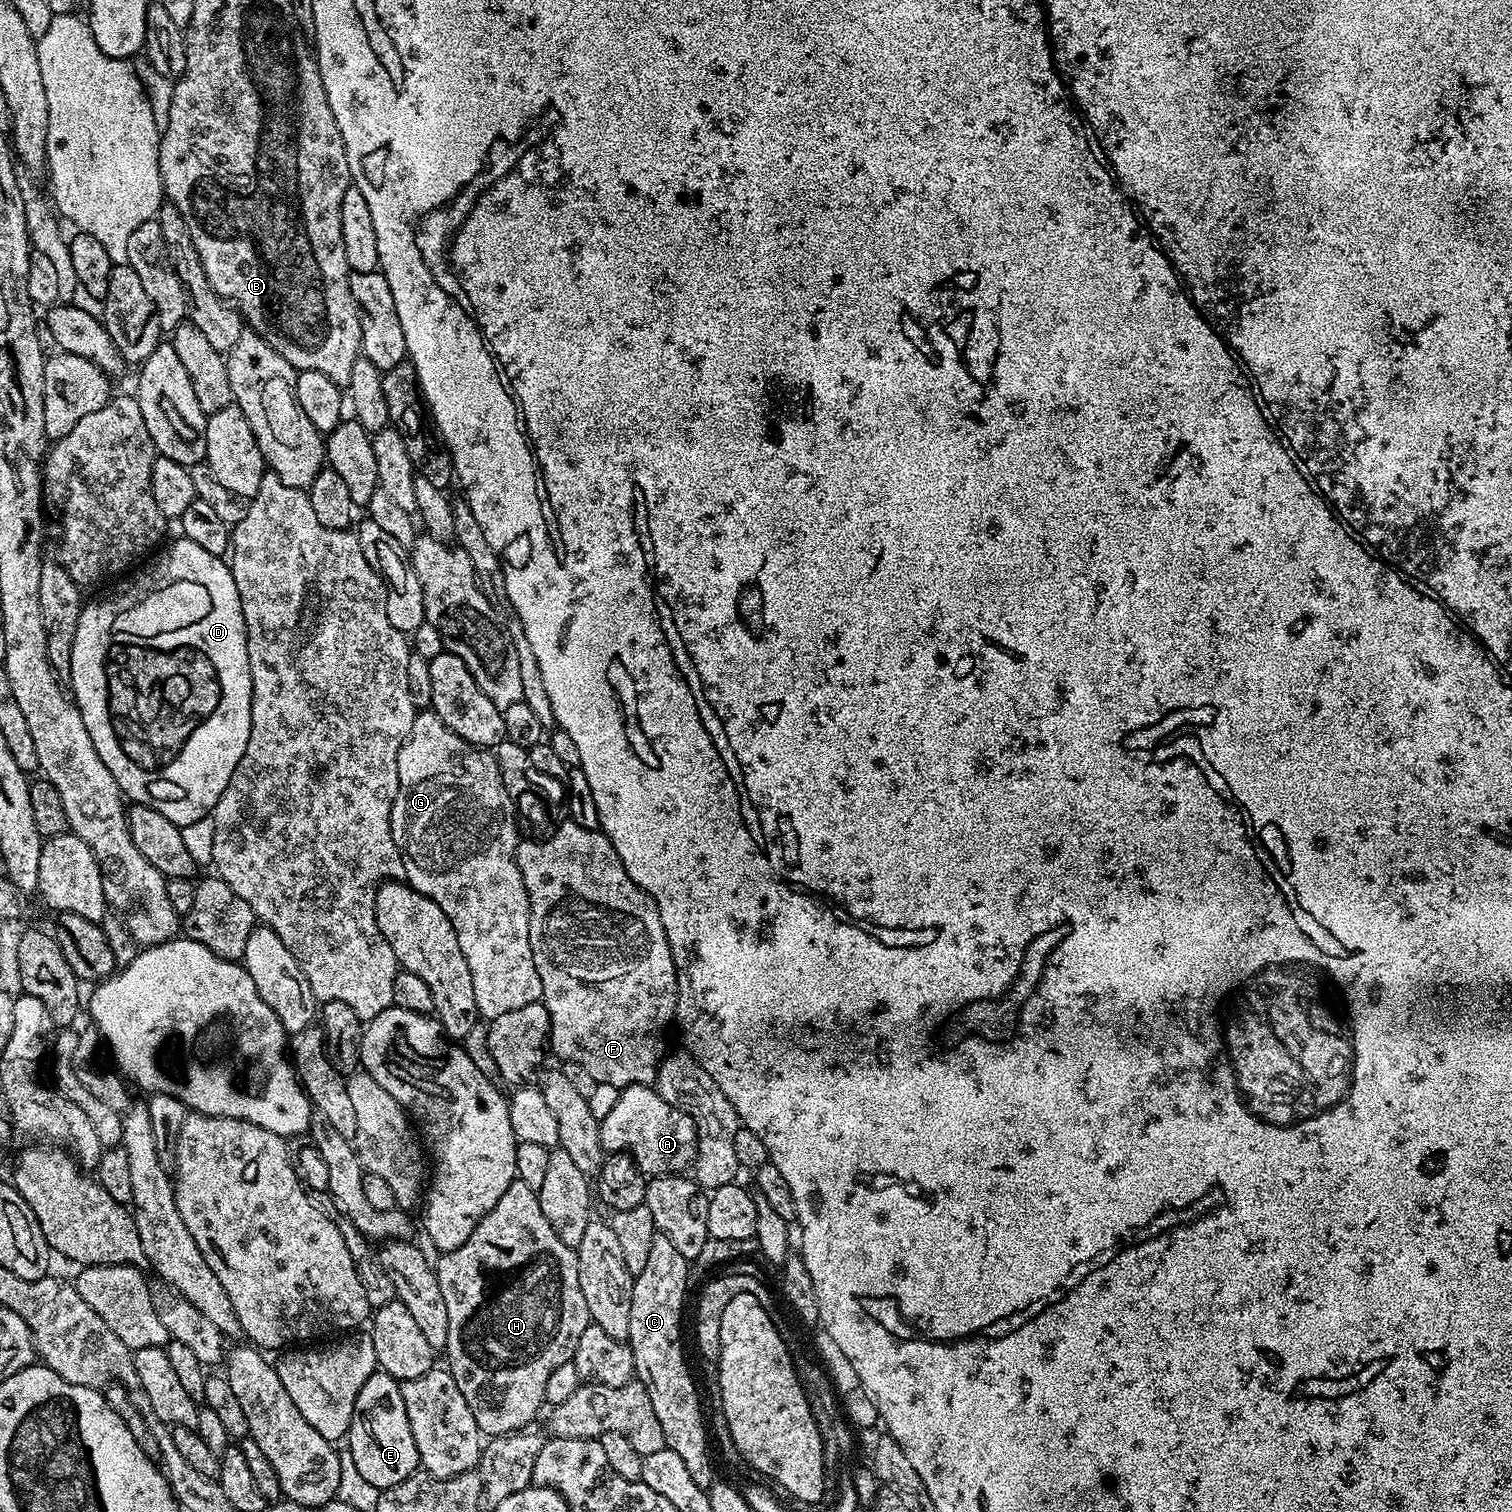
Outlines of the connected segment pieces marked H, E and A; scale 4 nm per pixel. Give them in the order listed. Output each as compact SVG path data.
M517 1178L498 1198L498 1206L474 1226L474 1234L462 1246L439 1253L438 1259L434 1267L449 1319L448 1372L458 1382L458 1390L462 1390L462 1398L466 1398L466 1406L470 1406L470 1414L474 1414L474 1422L485 1437L519 1433L529 1427L540 1407L545 1407L544 1391L550 1374L572 1359L578 1338L590 1322L586 1298L578 1286L576 1249L554 1234L554 1226L542 1214L538 1193Z
M379 1370L372 1372L370 1378L366 1378L366 1386L362 1386L362 1390L358 1390L358 1398L354 1402L354 1414L346 1437L347 1444L347 1455L354 1458L354 1466L358 1466L358 1474L362 1474L362 1478L366 1478L366 1482L370 1482L370 1486L374 1486L378 1490L402 1482L410 1473L420 1468L418 1450L414 1446L410 1418L406 1418L406 1402L402 1402L399 1380Z
M631 1084L629 1088L620 1089L617 1104L610 1109L610 1114L606 1114L606 1118L600 1121L600 1137L605 1153L630 1153L635 1158L636 1165L648 1178L687 1173L696 1159L696 1124L684 1112L670 1107L656 1093L655 1087L647 1084Z

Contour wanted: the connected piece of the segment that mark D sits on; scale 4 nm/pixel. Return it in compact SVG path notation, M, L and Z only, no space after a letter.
M177 538L153 564L146 565L125 588L120 588L101 600L87 601L78 618L78 634L74 634L70 683L76 709L82 714L82 722L86 722L86 730L90 734L90 742L94 742L94 750L98 750L98 758L106 762L106 770L114 774L114 782L118 782L121 793L132 804L150 806L178 826L198 822L198 818L209 815L218 798L222 798L222 790L226 790L230 774L234 774L238 762L242 762L242 754L246 754L246 742L250 742L252 679L248 639L242 602L238 586L234 586L231 567L221 557L202 550L202 546Z

